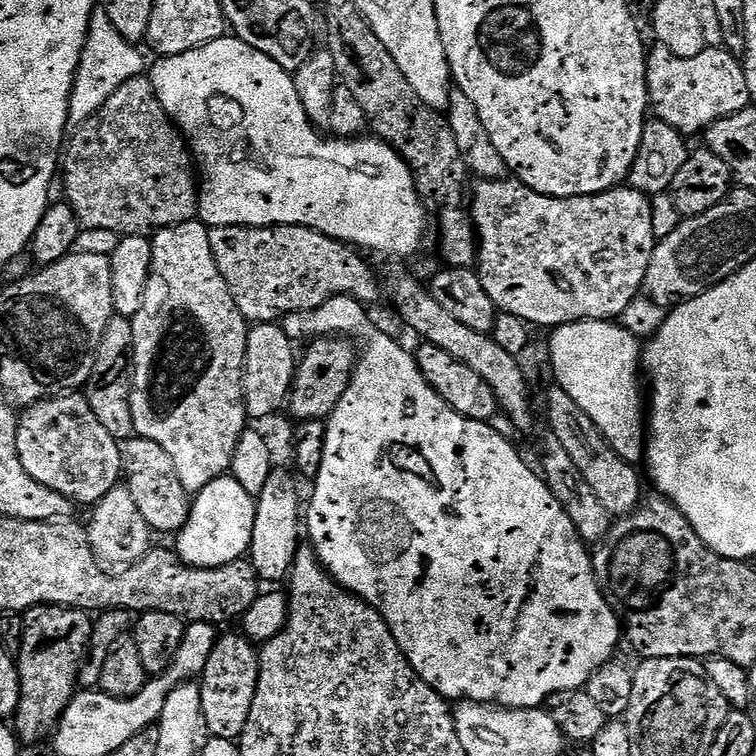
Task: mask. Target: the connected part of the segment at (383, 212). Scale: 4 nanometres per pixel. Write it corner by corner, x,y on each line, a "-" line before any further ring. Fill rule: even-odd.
226,34
221,40
215,40
210,42
206,46
201,48
195,48
190,50
186,54
174,54
173,56
162,56
155,61
157,64
150,68
150,79
154,86
154,94
158,94
158,102
162,106
162,110
166,110
166,114
172,119
173,124
180,129
193,157
195,167
198,169
198,216
199,219
203,220
209,228
217,228
218,226
238,226
239,224
245,224
246,226
254,226
255,228
269,228
272,224
297,224
303,228
313,228
318,230
322,234
326,234
330,238
335,240
341,240
343,244
350,244
355,246
357,249
363,250
365,253
368,252
381,252
384,256
416,256
420,252
420,247
424,244
424,235
428,232
428,216
426,211
426,205
423,200
420,199
418,190
416,189
416,183
412,177
412,172
408,168
408,164
405,163
404,159
393,150
391,146
384,143
379,138
357,138
354,140
342,140
339,138
327,138
323,140
321,133
318,131
316,125
310,122
310,118
306,114
306,110
302,110
302,102
298,102
298,90
294,86
292,81
293,73
287,72
278,62
274,62
272,56
266,55
264,52
260,52
257,48
251,48
245,41
239,40
235,35

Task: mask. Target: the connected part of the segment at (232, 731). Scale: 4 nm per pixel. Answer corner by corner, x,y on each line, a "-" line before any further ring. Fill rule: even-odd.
221,635
217,639
214,650
206,662
206,670
198,678
202,698
202,724
209,737
239,741
242,730
246,730
246,718
250,718
250,706
254,706
259,673
258,648
247,636

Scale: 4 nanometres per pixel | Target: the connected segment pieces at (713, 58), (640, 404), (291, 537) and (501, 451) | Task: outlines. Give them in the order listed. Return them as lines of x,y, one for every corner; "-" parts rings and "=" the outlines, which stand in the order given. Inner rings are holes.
656,42
647,57
651,111
655,119
674,126
674,130
685,134
703,133
714,122
738,114
753,103
743,63
724,48
706,47
692,58
682,58
=
579,320
573,324
563,324
560,328
551,329
548,340
548,360
552,363
552,376
555,387
566,390
566,394
570,394
570,398
574,398
574,402
578,402
578,406
582,406
582,410
586,410
586,414
590,414
590,422
594,422
594,426
598,426
598,430
602,434
602,438
606,438
606,442
615,450
622,459
633,466
639,465
646,456
646,400
640,397
640,384
642,388
641,372
642,372
642,344
634,334
630,334
630,330
626,330
618,322
611,320
=
273,467
269,478
262,486
262,494
256,497
256,510
253,536
248,553
250,563
256,570
257,577
264,581
283,581
292,568
293,559
300,545
298,538
298,518
302,516
300,496
295,473
289,469
=
335,296
330,298
322,306
318,306
309,312
299,312
297,316
288,314
280,321
281,327
289,333
305,332
308,338
323,338
329,334
343,334
345,337
351,338
353,341
368,344
359,353
356,366
352,370
352,381
346,390
346,394
342,394
342,402
338,402
338,406
332,411
332,415
328,417
326,423
326,454
322,454
322,470
318,470
318,474
314,478
316,484
312,488
312,505
307,505
306,520
308,516
308,536
312,548
316,551
316,556
324,563
324,568
334,577
343,588
348,592
353,592
355,596
367,602
374,610
378,610
378,614
386,622
386,626
394,634
394,638
398,642
398,646
404,651
404,656
410,662
410,666
416,671
416,674
422,678
422,682
426,682
437,694
443,696
449,702
471,702
474,704
491,704
497,708
538,708
547,705
552,697
557,696
560,692
574,692
583,689
595,672
609,663
613,659
612,656
616,652
616,647
622,644
622,621
616,612
606,602
606,598
602,594
602,590
598,586
596,576
592,573
592,556
586,547
583,538
578,534
578,530
574,530
574,522
570,522
570,514
566,514
566,510
562,510
562,502
558,502
558,498
554,498
554,494
550,494
548,483
544,481
543,475
538,474
537,469
527,464
522,457
516,453
516,448
504,436
499,436
491,427
491,423
483,420
471,420
462,414
455,412
446,402
442,402
442,398
438,398
438,394
426,382
426,378
422,378
422,374
416,365
416,357
411,351
407,352
402,345
396,340
391,340
386,333
380,328
372,325
372,320
368,317
369,309
365,305
360,304
354,298
349,296

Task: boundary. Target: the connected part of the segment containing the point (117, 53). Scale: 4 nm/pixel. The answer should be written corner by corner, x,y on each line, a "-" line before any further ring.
98,6
92,12
86,46
83,47
82,58
75,74
75,84
71,90
68,118
73,125
85,124
123,83
145,73
146,64
144,68
144,58
140,50
137,45
122,38
122,34
111,25
106,10

